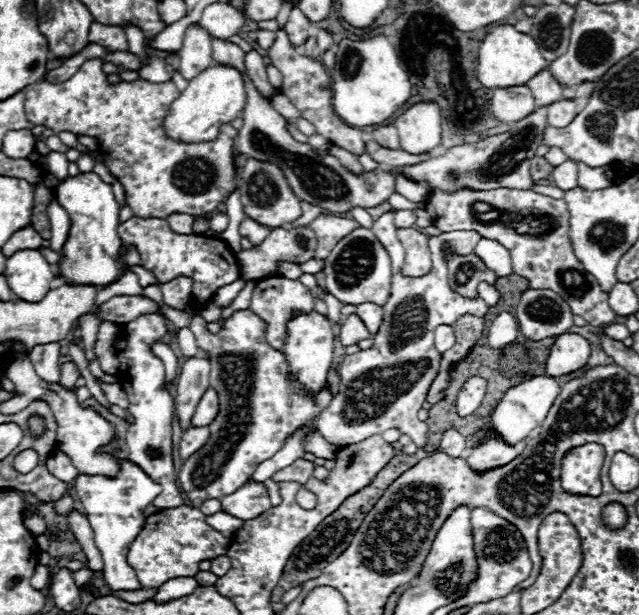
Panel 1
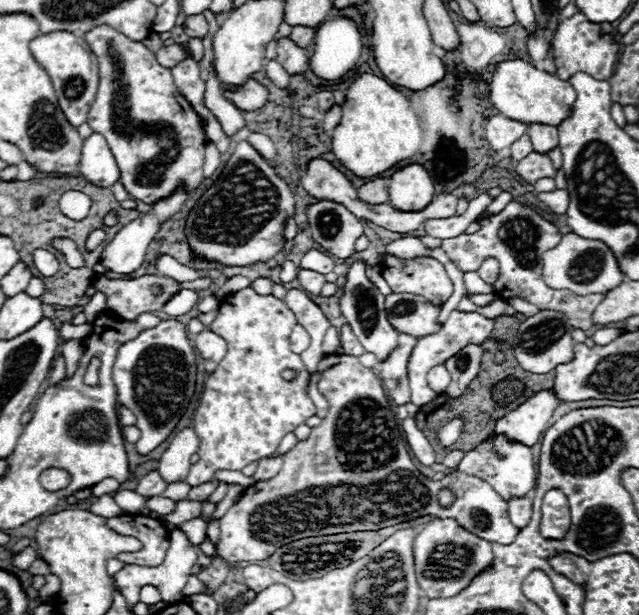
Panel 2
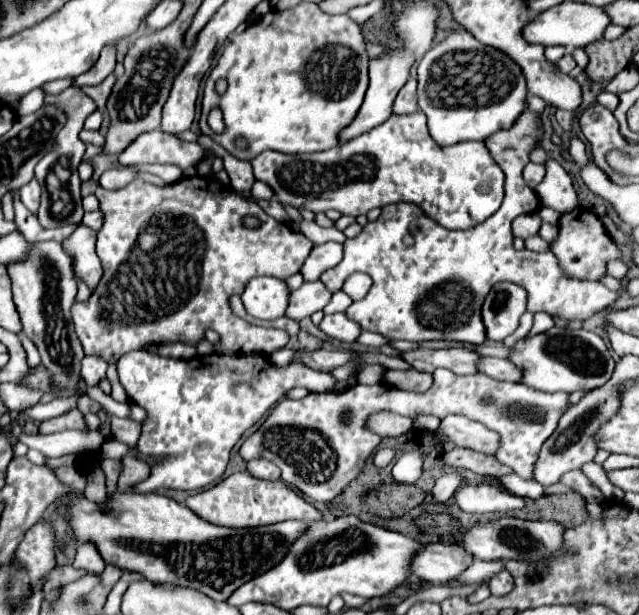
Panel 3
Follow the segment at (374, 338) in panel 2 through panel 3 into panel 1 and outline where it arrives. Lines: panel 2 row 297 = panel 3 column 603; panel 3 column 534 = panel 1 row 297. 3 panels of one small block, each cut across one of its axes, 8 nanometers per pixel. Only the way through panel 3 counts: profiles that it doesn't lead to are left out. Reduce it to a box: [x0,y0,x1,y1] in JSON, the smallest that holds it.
[324,228,392,306]

